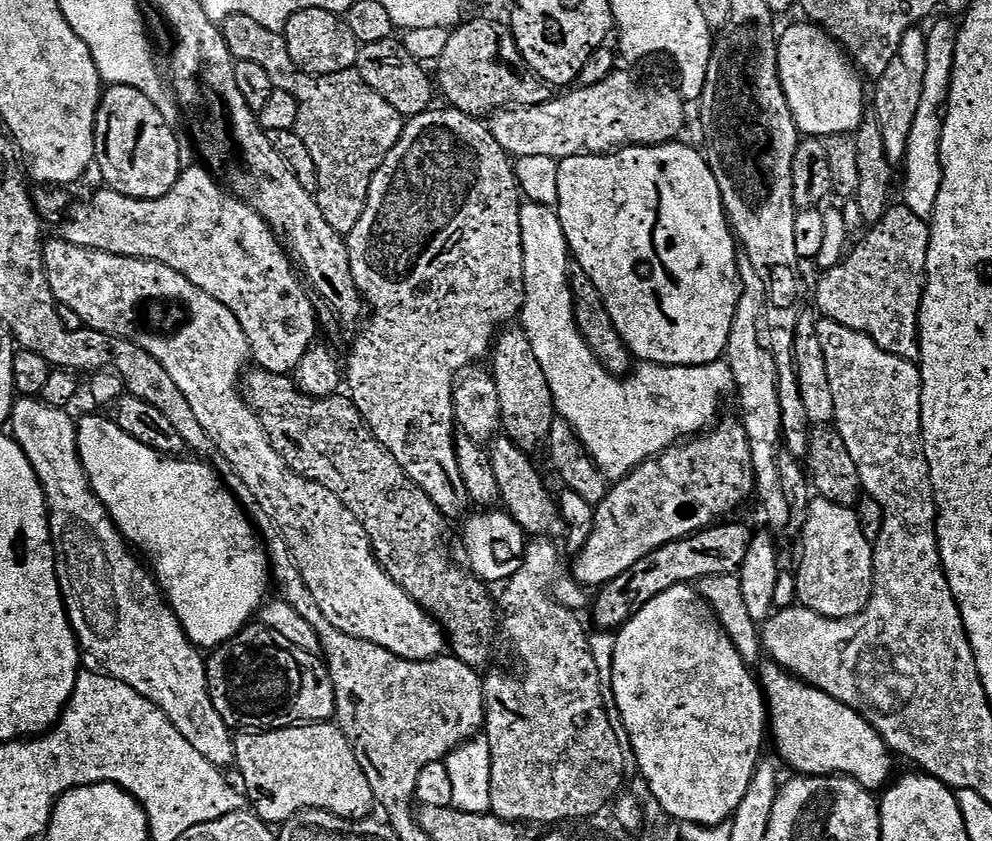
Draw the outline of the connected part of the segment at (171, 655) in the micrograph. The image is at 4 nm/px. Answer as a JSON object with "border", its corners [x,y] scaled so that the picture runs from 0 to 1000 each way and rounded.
{"border":[[[39,473],[17,474],[12,485],[10,517],[12,522],[18,526],[18,530],[26,540],[26,545],[30,545],[30,554],[34,554],[34,564],[40,571],[44,591],[48,598],[48,623],[52,627],[52,653],[56,660],[56,686],[60,693],[60,705],[65,712],[65,724],[69,731],[69,738],[77,755],[77,767],[81,771],[84,793],[90,799],[101,799],[104,804],[113,804],[119,811],[127,811],[127,816],[139,820],[139,825],[143,825],[143,830],[155,835],[155,839],[159,839],[159,844],[163,844],[167,849],[167,854],[171,854],[171,859],[175,859],[179,873],[183,873],[183,878],[188,878],[188,882],[192,882],[192,887],[196,887],[196,892],[200,892],[200,897],[204,897],[204,901],[208,901],[208,906],[212,906],[217,913],[223,916],[229,914],[229,908],[231,912],[238,907],[238,881],[235,867],[230,866],[228,859],[224,859],[220,844],[216,844],[216,835],[210,824],[210,791],[207,781],[204,779],[203,772],[199,771],[191,761],[184,744],[181,743],[179,735],[174,730],[173,722],[166,713],[165,705],[162,704],[156,684],[146,672],[145,677],[137,667],[139,665],[138,658],[134,655],[129,643],[125,641],[125,636],[117,629],[117,622],[111,616],[107,602],[95,587],[93,576],[89,572],[89,565],[81,548],[81,536],[79,535],[79,526],[77,524],[78,501],[75,498],[75,495],[73,499],[71,491],[72,489],[69,485],[55,485],[49,480],[45,480]]]}

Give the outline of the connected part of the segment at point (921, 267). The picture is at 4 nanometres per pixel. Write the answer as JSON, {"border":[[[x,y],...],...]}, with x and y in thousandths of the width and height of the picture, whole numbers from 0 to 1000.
{"border":[[[910,245],[896,246],[895,253],[887,260],[883,266],[878,268],[874,272],[875,277],[871,281],[871,287],[860,294],[858,298],[852,303],[851,308],[846,314],[842,314],[840,319],[834,320],[830,325],[831,328],[823,338],[823,361],[827,365],[826,375],[832,380],[840,380],[849,388],[853,388],[862,395],[868,395],[881,405],[886,414],[893,416],[897,421],[901,421],[910,428],[918,428],[920,430],[927,427],[927,360],[931,353],[931,339],[935,337],[935,298],[938,297],[938,283],[940,282],[940,273],[936,263],[925,259],[925,254],[921,254],[921,250]]]}

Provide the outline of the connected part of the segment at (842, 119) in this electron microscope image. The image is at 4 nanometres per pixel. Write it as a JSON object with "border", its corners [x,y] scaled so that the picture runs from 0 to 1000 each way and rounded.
{"border":[[[818,26],[809,27],[798,29],[791,38],[789,34],[782,55],[784,88],[802,151],[815,164],[862,158],[873,137],[872,96],[855,63],[830,33]]]}

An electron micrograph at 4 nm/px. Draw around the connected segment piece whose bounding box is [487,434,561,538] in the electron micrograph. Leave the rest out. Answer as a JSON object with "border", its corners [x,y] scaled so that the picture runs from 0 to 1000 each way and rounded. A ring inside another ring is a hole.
{"border":[[[504,516],[491,529],[494,549],[498,554],[498,565],[504,584],[504,599],[507,608],[522,621],[529,635],[536,640],[548,640],[553,636],[559,623],[566,622],[566,608],[559,589],[548,581],[548,571],[542,558],[536,553],[537,543],[518,528],[513,518]]]}

